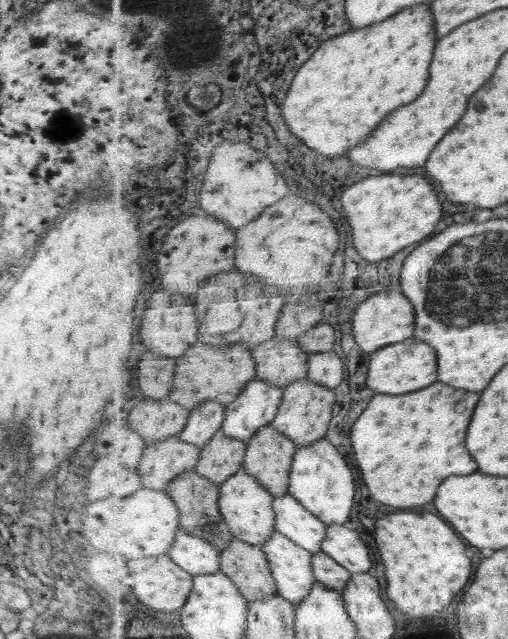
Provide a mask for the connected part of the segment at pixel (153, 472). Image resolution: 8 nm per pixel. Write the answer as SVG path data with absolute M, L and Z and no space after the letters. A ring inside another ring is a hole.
M174 436L149 444L139 469L146 489L167 491L167 487L181 473L196 470L202 452L198 444Z

